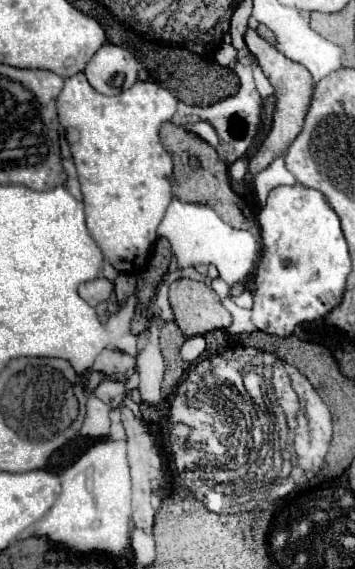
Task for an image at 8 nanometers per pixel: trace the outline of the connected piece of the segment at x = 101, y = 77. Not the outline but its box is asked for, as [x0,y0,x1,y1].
[84,45,138,95]

